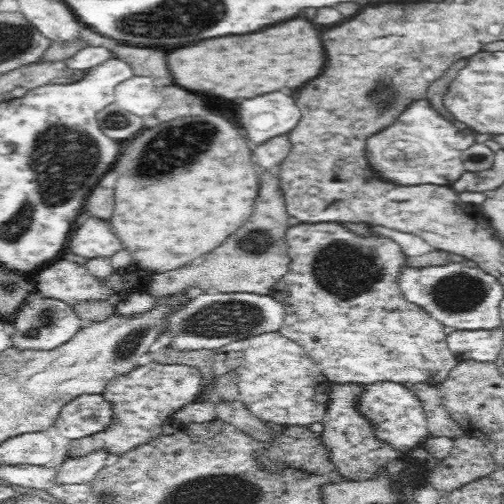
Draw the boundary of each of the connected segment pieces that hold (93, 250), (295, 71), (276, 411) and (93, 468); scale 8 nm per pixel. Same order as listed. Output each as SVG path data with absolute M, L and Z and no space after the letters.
M88 218L68 238L68 252L88 261L106 258L111 261L114 254L123 250L119 240L112 235L110 225L104 219Z
M290 20L290 22L284 22L284 24L278 24L278 26L272 26L272 28L266 28L258 34L248 34L246 38L214 38L210 42L198 42L196 46L188 46L188 48L182 48L182 50L174 50L166 56L166 66L168 66L168 72L172 76L172 82L188 92L196 92L196 94L206 94L206 96L214 96L214 98L224 98L224 100L234 100L234 98L254 98L258 94L266 94L270 90L280 90L282 86L286 88L296 88L296 86L302 86L304 82L308 82L310 78L314 78L322 66L322 48L320 48L320 42L318 42L318 30L306 22L306 20Z
M278 331L258 334L256 336L246 338L245 340L246 348L243 350L240 366L236 369L239 373L237 384L239 388L239 394L237 398L251 412L251 414L254 417L257 417L258 419L264 420L266 422L270 421L276 424L288 426L308 426L309 424L314 424L314 422L323 421L330 401L329 393L331 392L331 384L327 382L327 380L323 377L323 374L319 372L319 368L311 361L311 358L308 357L305 352L303 352L302 347L292 342L292 340L281 336Z
M110 447L97 448L88 454L70 457L57 470L57 482L90 485L112 458Z

